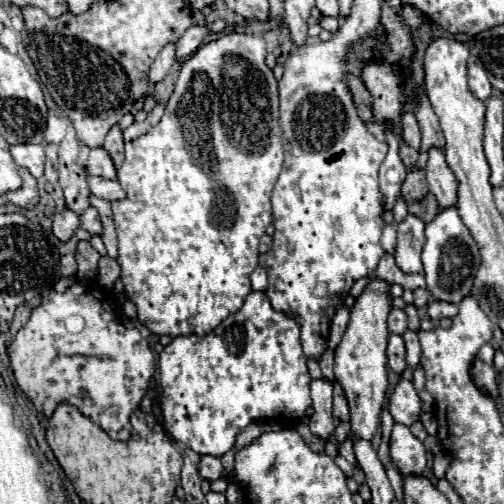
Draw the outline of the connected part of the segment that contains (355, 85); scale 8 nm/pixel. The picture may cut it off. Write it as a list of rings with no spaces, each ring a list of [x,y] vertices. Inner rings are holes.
[[[348,74],[348,84],[350,84],[350,92],[354,94],[354,104],[356,104],[356,110],[358,110],[360,118],[364,122],[376,122],[376,118],[374,118],[374,106],[372,106],[374,98],[370,96],[368,88],[364,86],[364,82],[360,78]]]

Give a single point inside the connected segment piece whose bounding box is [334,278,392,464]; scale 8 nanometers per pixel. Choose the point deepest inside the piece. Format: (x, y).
(360, 366)

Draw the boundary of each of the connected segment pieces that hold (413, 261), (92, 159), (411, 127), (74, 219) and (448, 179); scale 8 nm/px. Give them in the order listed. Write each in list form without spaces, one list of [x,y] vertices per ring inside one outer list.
[[[408,214],[400,224],[396,224],[396,234],[398,234],[398,242],[396,242],[394,258],[398,268],[406,274],[422,272],[420,252],[426,242],[424,222],[418,216]]]
[[[92,148],[88,156],[86,170],[90,176],[102,176],[102,178],[116,178],[116,168],[104,148]]]
[[[406,112],[406,114],[402,114],[402,118],[400,118],[400,138],[406,142],[406,144],[410,144],[412,148],[420,148],[420,128],[418,128],[418,122],[416,122],[416,118],[414,118],[414,114],[412,112]]]
[[[64,210],[64,212],[58,212],[58,214],[54,216],[52,232],[54,232],[54,236],[56,236],[58,240],[66,242],[66,240],[72,238],[72,234],[76,232],[78,226],[80,226],[80,218],[78,218],[74,212]]]
[[[440,148],[428,150],[428,164],[426,164],[426,180],[430,192],[436,196],[442,208],[456,204],[456,178],[446,166],[444,152]]]

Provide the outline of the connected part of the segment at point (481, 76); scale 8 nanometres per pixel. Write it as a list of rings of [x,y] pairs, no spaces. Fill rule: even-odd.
[[[468,62],[468,86],[478,100],[486,100],[494,92],[486,72],[474,62]]]

